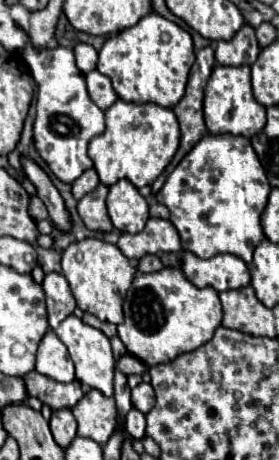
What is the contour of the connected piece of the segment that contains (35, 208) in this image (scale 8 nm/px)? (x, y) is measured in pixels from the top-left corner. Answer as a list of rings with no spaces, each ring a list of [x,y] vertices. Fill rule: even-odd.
[[[37,195],[31,197],[31,203],[29,203],[29,215],[31,215],[35,221],[39,221],[39,219],[47,219],[47,217],[49,217],[49,215],[47,215],[47,207],[45,207],[45,203],[43,203]]]

